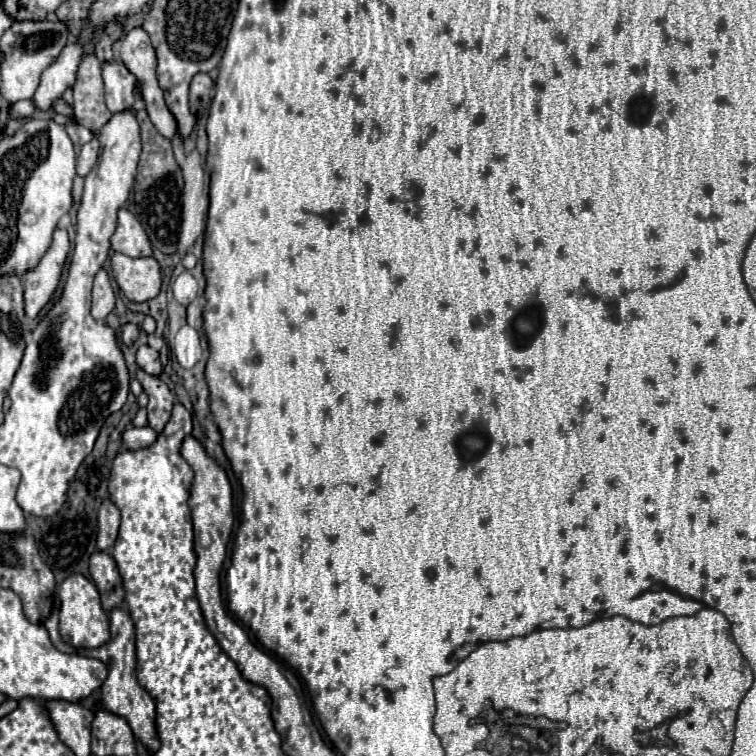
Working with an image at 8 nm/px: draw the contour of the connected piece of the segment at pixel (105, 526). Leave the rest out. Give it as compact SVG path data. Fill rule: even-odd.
M105 499L99 507L99 533L97 533L99 551L113 547L113 541L117 539L119 533L119 523L121 523L119 509L109 499Z

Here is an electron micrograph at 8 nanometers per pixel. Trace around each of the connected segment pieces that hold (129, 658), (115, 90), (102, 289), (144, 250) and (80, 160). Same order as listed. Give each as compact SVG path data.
M115 607L111 613L111 639L97 647L97 649L87 649L83 655L95 657L107 665L107 679L101 685L101 701L103 707L115 715L121 715L127 719L131 731L143 741L145 747L155 751L159 747L159 739L155 733L155 701L149 697L149 693L137 683L135 677L135 625L125 607Z
M101 61L101 75L105 85L105 99L111 113L117 113L117 109L141 109L145 103L137 101L133 95L135 89L135 75L119 61Z
M101 269L95 275L95 283L93 283L91 315L93 315L93 319L105 319L113 307L115 307L115 295L113 295L113 289L109 283L109 275L105 269Z
M119 209L117 229L111 235L111 249L125 253L129 257L149 257L153 255L149 237L135 215L127 209Z
M97 139L85 143L79 151L79 157L77 157L77 175L85 177L89 173L89 169L93 169L95 161L99 157L99 145L97 145Z

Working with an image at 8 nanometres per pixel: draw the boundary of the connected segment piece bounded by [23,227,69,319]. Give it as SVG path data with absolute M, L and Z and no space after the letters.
M57 227L53 231L53 241L47 253L23 277L25 279L25 315L29 319L35 319L39 311L51 301L59 285L67 253L69 253L67 231Z

